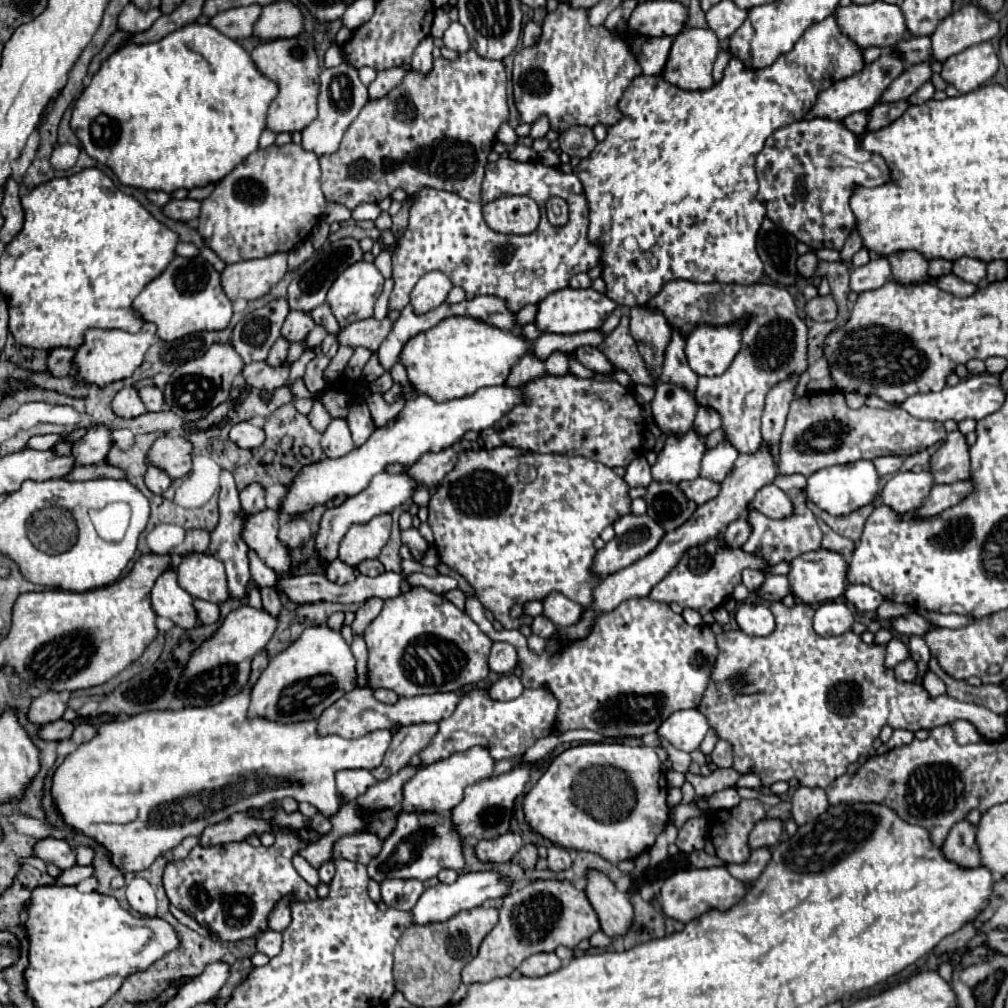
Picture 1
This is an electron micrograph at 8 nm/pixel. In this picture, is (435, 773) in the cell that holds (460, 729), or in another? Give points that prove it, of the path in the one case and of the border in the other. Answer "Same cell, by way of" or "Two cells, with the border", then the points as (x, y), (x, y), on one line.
Two cells, with the border (422, 766), (426, 767), (430, 764), (435, 764), (440, 760), (449, 758), (452, 754), (465, 752), (474, 746), (488, 748), (491, 756)

